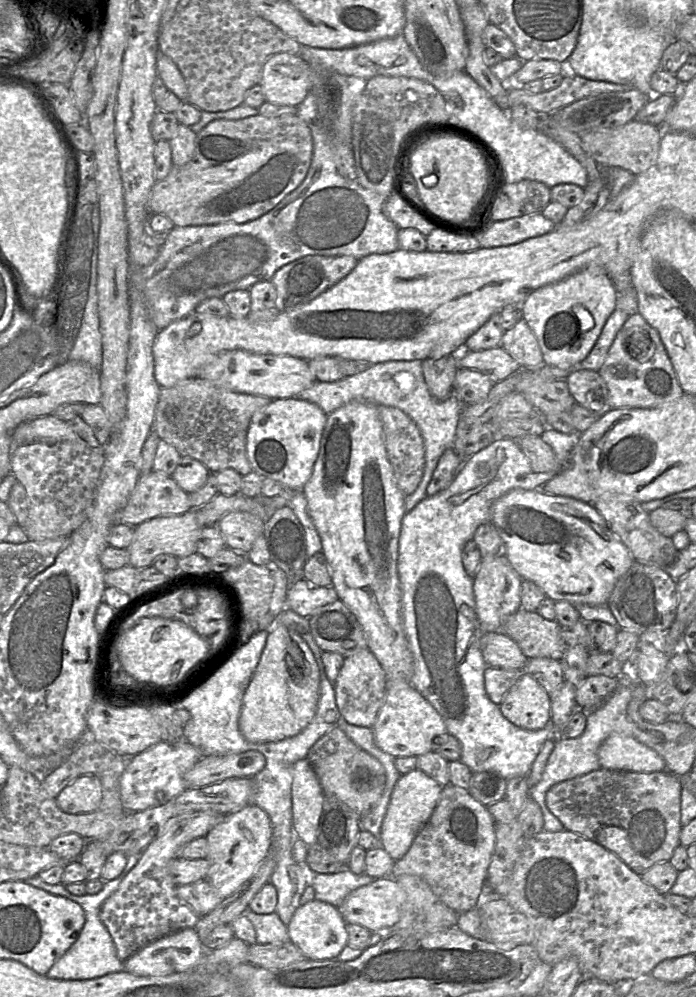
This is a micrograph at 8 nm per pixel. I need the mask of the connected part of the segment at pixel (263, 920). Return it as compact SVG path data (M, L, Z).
M249 909L242 914L252 923L256 932L257 944L285 943L290 941L287 926L276 912L256 914Z

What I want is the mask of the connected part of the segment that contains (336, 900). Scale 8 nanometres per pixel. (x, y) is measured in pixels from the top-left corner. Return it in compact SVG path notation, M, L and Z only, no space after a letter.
M345 868L345 870L333 873L333 874L313 874L311 878L310 885L315 890L315 899L319 901L324 901L327 903L330 903L331 905L339 908L347 896L354 890L356 890L359 887L369 885L376 881L376 877L368 876L367 874L361 874L356 875L353 872L351 872L348 868Z

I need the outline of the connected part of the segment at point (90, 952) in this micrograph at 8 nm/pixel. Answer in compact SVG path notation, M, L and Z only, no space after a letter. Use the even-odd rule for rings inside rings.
M140 854L127 855L127 863L121 874L113 880L105 881L103 888L94 895L73 895L67 891L63 883L47 884L38 876L24 880L24 882L33 887L44 890L53 895L64 897L79 904L85 912L85 924L77 940L73 943L70 949L54 963L45 975L46 977L56 980L88 980L124 970L124 962L117 956L112 937L100 920L99 914L102 904L118 889L121 881L130 872L130 870L136 866L139 858Z

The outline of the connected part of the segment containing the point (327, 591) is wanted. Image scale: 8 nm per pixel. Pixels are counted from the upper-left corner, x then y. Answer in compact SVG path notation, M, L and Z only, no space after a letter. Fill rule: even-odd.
M299 579L290 584L286 608L303 617L309 617L314 610L338 600L338 595L332 586L319 587L310 584L305 579Z

